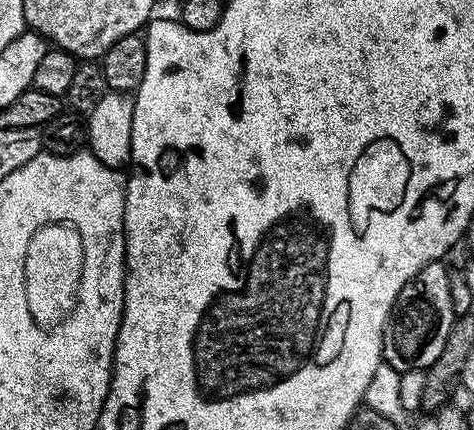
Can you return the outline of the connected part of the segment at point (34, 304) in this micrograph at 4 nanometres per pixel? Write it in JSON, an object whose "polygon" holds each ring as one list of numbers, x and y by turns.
{"polygon":[[46,224,34,232,23,259,24,298,30,318,42,329,52,329,62,323,75,310,78,289,82,287,83,239,77,226,73,224]]}

